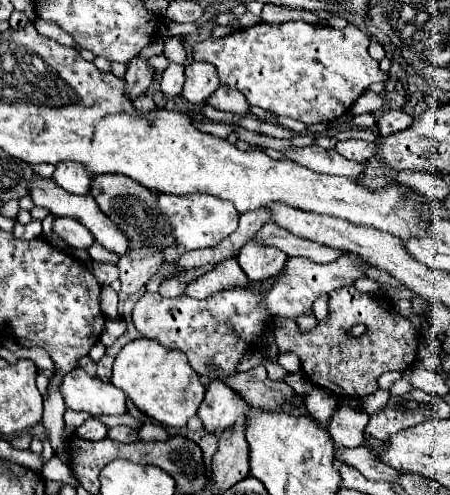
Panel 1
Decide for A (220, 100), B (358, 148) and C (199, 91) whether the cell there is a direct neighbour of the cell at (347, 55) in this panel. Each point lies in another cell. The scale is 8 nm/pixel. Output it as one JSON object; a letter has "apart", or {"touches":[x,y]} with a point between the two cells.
{"A":{"touches":[238,91]},"B":"apart","C":{"touches":[210,63]}}

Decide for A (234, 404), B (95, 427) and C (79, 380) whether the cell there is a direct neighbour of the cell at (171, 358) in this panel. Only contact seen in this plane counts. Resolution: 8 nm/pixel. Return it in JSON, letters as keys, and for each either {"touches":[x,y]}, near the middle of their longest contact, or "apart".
{"A":{"touches":[201,401]},"B":"apart","C":{"touches":[119,388]}}

